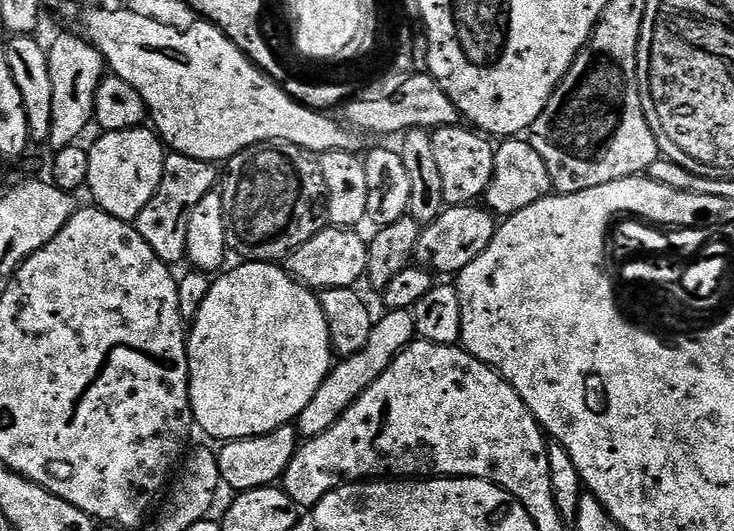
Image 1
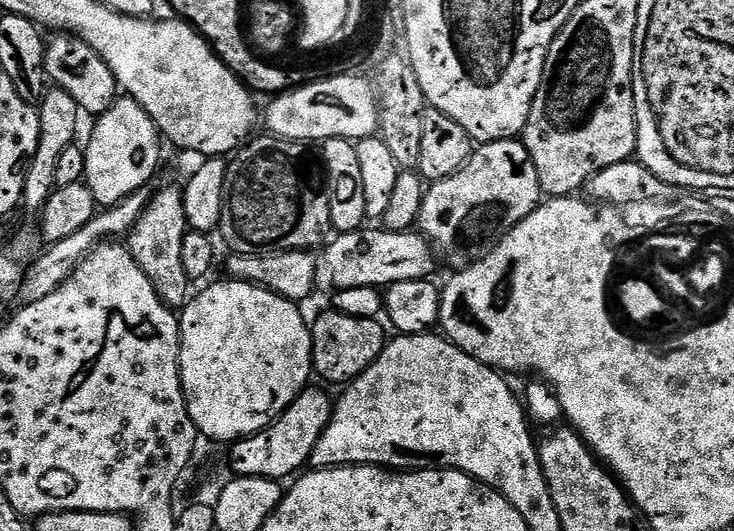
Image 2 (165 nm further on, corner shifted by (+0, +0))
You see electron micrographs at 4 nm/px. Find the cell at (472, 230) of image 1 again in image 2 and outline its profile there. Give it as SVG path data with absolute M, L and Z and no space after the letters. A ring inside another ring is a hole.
M365 226L356 232L342 232L335 237L337 240L332 245L329 243L323 249L324 257L318 260L318 280L321 285L328 288L378 288L387 289L398 282L429 279L438 265L438 257L431 244L424 239L419 231L390 232L380 226Z

